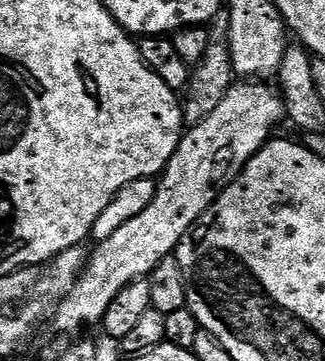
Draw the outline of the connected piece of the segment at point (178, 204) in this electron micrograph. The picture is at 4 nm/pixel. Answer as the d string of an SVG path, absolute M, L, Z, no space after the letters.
M246 80L231 86L224 100L220 100L220 104L212 111L212 116L208 116L200 124L189 127L183 133L176 152L157 179L158 191L156 196L152 196L152 204L148 204L148 208L144 208L140 216L135 216L117 232L112 232L108 240L99 242L93 247L95 250L89 255L86 269L79 274L70 290L57 303L52 314L52 322L54 318L54 326L60 333L74 334L81 326L97 327L104 312L108 312L108 304L116 300L116 292L120 292L120 288L124 288L129 282L145 279L154 271L156 264L160 264L160 260L171 257L183 238L194 229L195 222L217 200L228 183L234 181L234 177L248 164L251 156L261 146L271 141L273 134L270 133L273 132L274 125L280 120L283 121L284 107L281 93L273 85L270 85L271 87L266 85L270 84L255 84Z

